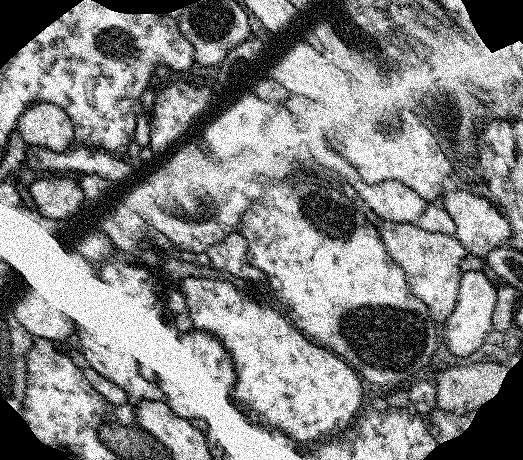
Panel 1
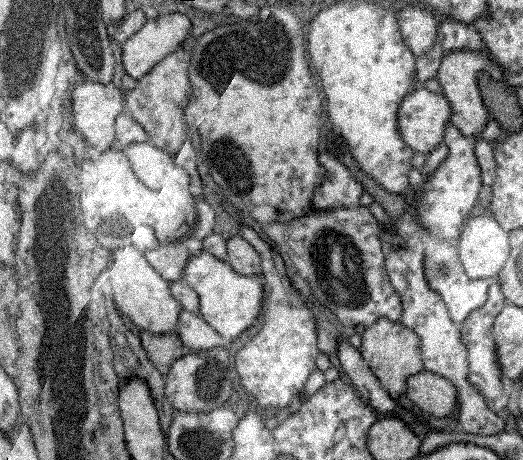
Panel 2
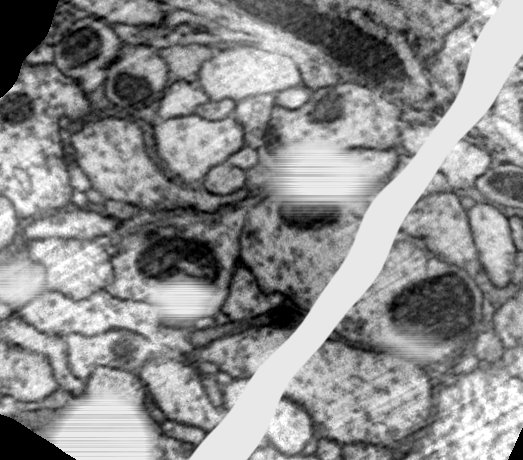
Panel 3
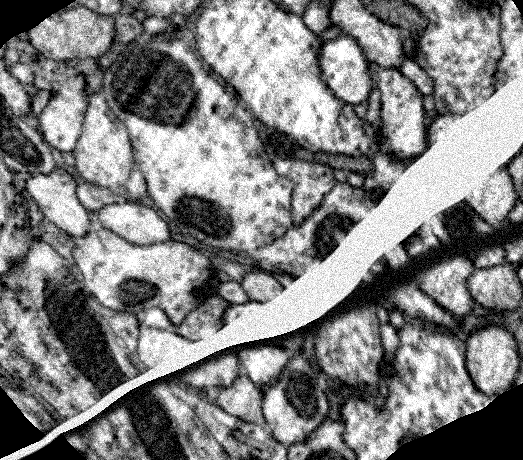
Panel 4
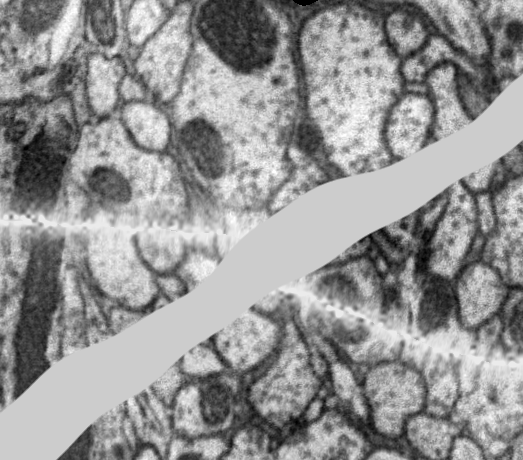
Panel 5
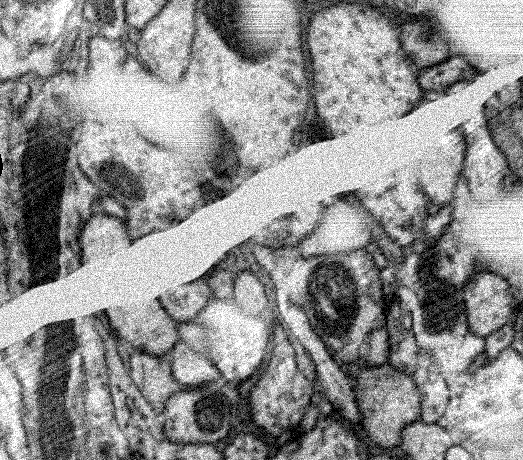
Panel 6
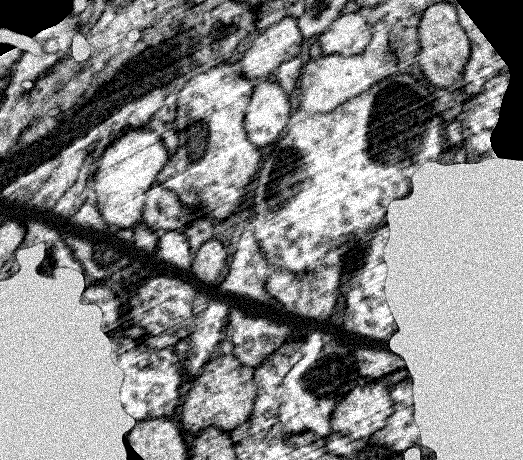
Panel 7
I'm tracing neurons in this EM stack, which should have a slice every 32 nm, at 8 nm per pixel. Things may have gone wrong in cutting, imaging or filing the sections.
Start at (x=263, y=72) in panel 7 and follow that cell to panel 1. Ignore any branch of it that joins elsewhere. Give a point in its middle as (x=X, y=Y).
(x=479, y=227)

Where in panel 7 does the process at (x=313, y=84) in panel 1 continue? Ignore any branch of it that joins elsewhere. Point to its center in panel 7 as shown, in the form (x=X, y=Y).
(x=129, y=169)

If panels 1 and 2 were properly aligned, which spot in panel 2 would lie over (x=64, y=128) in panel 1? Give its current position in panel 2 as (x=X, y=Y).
(x=378, y=433)

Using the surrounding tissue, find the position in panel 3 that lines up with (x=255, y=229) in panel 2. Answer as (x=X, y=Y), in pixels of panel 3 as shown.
(x=244, y=203)

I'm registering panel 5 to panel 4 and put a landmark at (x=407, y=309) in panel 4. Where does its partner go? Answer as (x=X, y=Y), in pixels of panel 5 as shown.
(x=344, y=402)

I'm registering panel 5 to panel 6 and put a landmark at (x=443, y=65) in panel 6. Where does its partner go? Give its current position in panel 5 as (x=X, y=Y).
(x=424, y=50)

